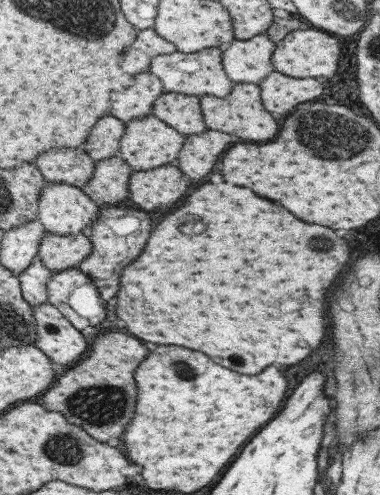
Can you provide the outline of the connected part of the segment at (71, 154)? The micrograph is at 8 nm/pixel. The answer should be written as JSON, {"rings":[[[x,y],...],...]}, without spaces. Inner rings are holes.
{"rings":[[[48,150],[36,158],[36,166],[48,182],[82,188],[92,176],[95,160],[80,150]]]}

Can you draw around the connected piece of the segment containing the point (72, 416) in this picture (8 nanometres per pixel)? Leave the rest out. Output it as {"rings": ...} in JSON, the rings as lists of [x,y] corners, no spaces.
{"rings":[[[100,334],[94,338],[86,358],[65,369],[39,401],[46,410],[62,413],[70,424],[76,424],[100,442],[120,438],[134,416],[136,382],[134,370],[146,358],[142,342],[128,334]]]}

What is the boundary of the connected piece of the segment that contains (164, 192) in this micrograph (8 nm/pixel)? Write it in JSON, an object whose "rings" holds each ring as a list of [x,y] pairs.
{"rings":[[[175,164],[134,171],[129,180],[130,198],[141,210],[172,210],[188,194],[191,178]]]}

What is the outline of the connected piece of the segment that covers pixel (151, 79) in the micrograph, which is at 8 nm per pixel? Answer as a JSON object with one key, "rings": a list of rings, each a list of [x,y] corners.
{"rings":[[[151,71],[134,75],[134,84],[122,92],[114,92],[110,114],[125,123],[153,114],[153,104],[161,96],[162,83]]]}

